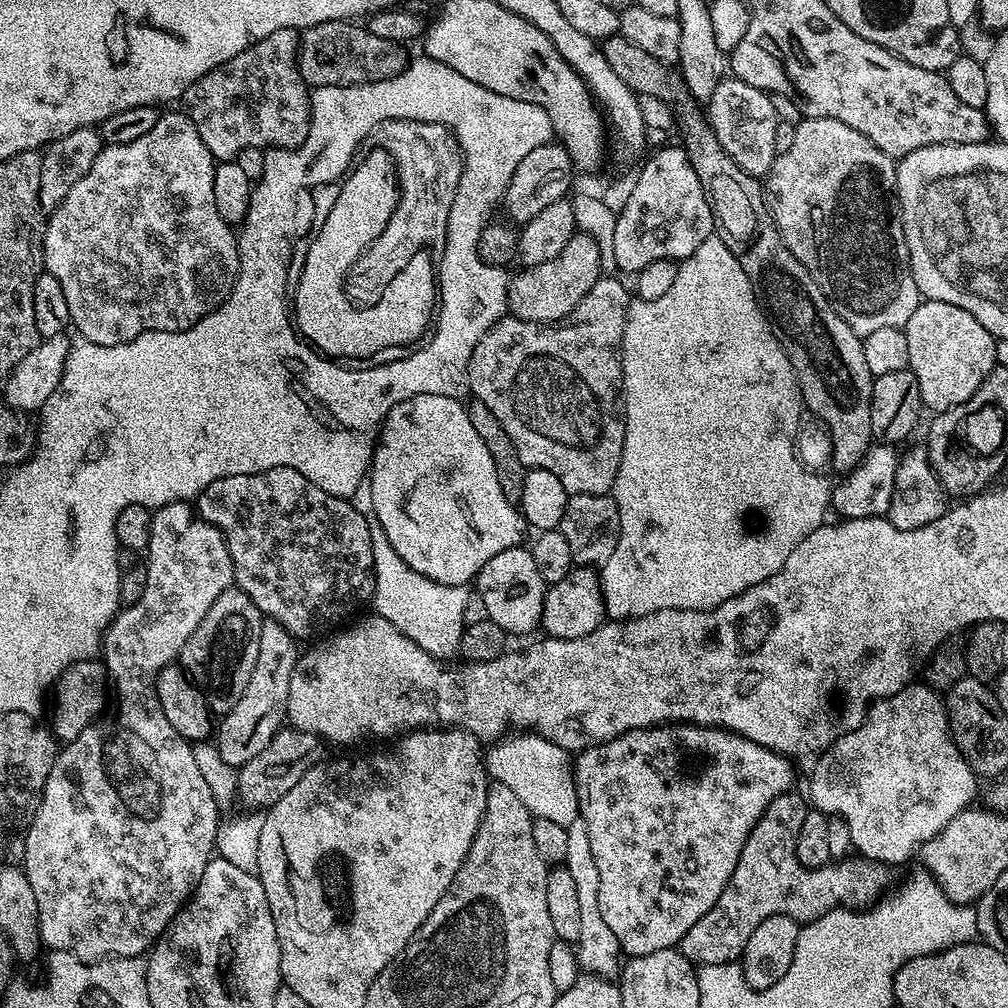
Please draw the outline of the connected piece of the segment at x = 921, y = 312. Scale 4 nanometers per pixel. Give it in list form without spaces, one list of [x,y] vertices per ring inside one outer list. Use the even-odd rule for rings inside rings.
[[[924,300],[916,307],[914,314],[910,314],[903,329],[906,334],[906,346],[910,346],[908,368],[918,378],[921,405],[925,409],[932,408],[933,413],[946,412],[966,403],[992,368],[998,364],[997,341],[988,333],[986,326],[982,326],[982,322],[978,322],[978,318],[974,318],[974,314],[970,314],[965,308],[959,308],[950,302]]]

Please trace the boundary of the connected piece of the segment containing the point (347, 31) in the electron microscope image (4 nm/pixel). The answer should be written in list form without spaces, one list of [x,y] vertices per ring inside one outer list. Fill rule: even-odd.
[[[331,20],[303,29],[300,37],[298,67],[305,84],[313,89],[326,86],[349,88],[352,84],[373,84],[375,80],[386,80],[404,71],[410,63],[410,56],[403,52],[395,40],[378,38],[370,34],[366,26],[360,28],[356,22]]]

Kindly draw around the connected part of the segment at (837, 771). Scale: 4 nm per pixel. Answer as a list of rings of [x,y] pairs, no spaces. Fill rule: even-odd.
[[[909,686],[903,688],[898,694],[886,696],[883,700],[875,701],[869,707],[866,713],[864,723],[858,725],[854,731],[843,733],[837,740],[832,742],[831,748],[823,752],[815,761],[816,769],[812,772],[812,781],[808,784],[807,795],[810,797],[810,804],[815,811],[827,814],[829,817],[843,817],[846,826],[850,830],[850,838],[852,839],[852,848],[858,850],[859,855],[865,860],[875,860],[878,864],[886,864],[895,866],[903,860],[908,860],[911,856],[915,857],[920,849],[924,847],[928,841],[933,840],[935,836],[939,836],[944,828],[950,823],[959,812],[965,811],[969,807],[968,802],[972,795],[976,792],[976,784],[978,778],[970,770],[968,763],[964,761],[960,752],[956,748],[956,743],[952,741],[948,730],[948,719],[946,717],[946,708],[940,700],[928,688],[915,688]]]

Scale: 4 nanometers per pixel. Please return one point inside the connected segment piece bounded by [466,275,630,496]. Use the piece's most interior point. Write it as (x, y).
(562, 407)

